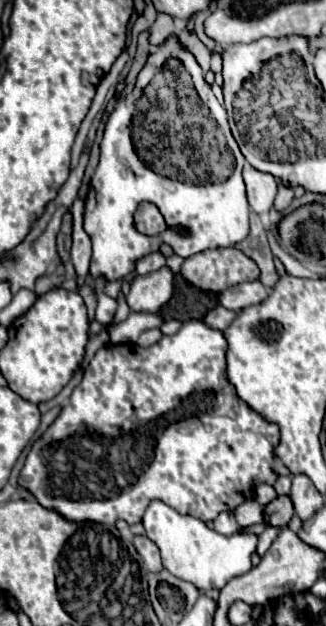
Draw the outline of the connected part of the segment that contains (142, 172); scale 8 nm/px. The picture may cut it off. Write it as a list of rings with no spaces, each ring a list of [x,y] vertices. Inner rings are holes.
[[[193,65],[191,73],[193,73],[191,75],[193,85],[197,93],[201,93],[201,101],[213,113],[219,128],[225,133],[229,149],[237,157],[233,175],[223,183],[193,185],[182,181],[169,181],[169,177],[157,177],[157,173],[149,173],[149,169],[141,169],[141,161],[137,161],[137,155],[133,153],[131,113],[125,119],[117,119],[117,117],[123,117],[125,113],[121,113],[121,109],[115,109],[105,125],[105,133],[101,139],[101,159],[89,183],[89,193],[85,199],[85,231],[93,243],[89,273],[95,279],[105,277],[105,281],[117,281],[117,279],[127,277],[129,273],[135,273],[135,263],[143,259],[145,255],[159,251],[161,243],[171,245],[179,257],[187,259],[205,249],[233,247],[235,243],[247,239],[249,235],[249,213],[251,211],[249,211],[242,176],[246,159],[241,155],[237,141],[231,133],[227,112],[215,99],[211,87],[205,83],[201,69]],[[143,201],[157,205],[169,227],[175,225],[175,227],[189,229],[191,233],[189,239],[183,239],[171,229],[155,237],[141,235],[133,225],[133,213],[137,205]]]

